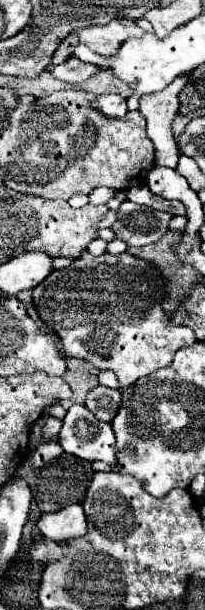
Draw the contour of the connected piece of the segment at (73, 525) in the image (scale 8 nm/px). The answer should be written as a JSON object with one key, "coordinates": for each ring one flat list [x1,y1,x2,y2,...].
{"coordinates":[[72,504,58,512,42,514,42,518,38,520,38,528,42,530,46,538,52,538,58,542,82,538,88,532,86,514,82,510,82,504]]}

